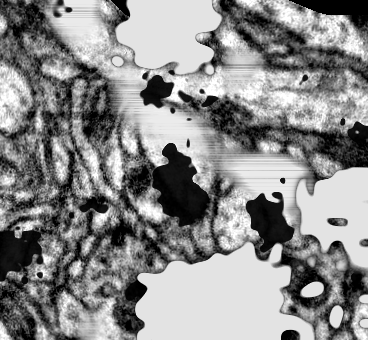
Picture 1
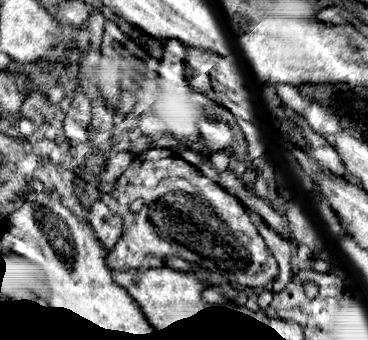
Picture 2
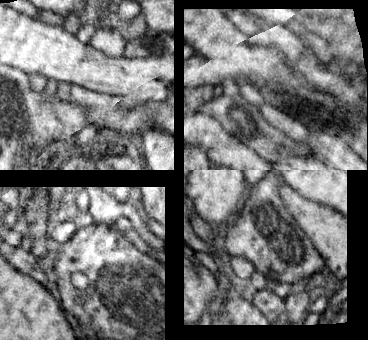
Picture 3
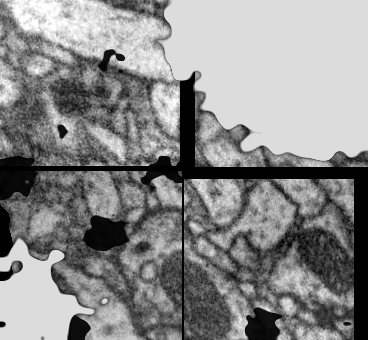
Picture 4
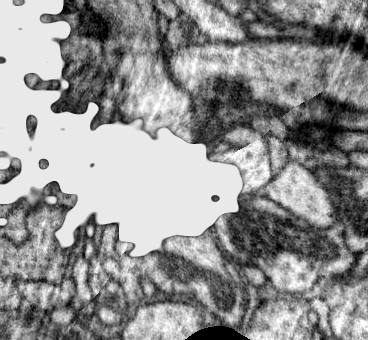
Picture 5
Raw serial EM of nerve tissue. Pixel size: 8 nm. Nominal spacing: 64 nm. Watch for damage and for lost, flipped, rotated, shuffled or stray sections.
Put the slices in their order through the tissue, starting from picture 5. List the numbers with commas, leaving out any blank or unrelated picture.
5, 1, 2, 4, 3

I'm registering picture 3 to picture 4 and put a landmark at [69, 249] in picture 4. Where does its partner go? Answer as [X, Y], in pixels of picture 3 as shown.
[5, 254]

